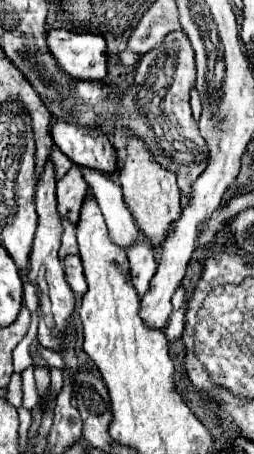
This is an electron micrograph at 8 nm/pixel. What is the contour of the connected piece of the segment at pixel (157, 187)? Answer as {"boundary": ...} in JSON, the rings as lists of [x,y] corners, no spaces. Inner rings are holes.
{"boundary":[[[128,137],[126,145],[126,163],[120,169],[120,185],[126,199],[128,211],[134,215],[134,221],[138,229],[144,233],[144,237],[152,243],[156,253],[160,253],[160,245],[166,239],[172,223],[180,215],[180,189],[176,185],[174,173],[162,169],[158,163],[154,163],[150,151],[138,137]]]}

